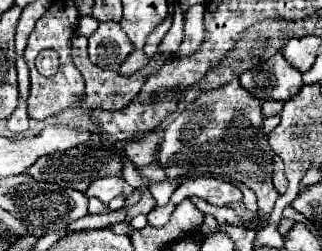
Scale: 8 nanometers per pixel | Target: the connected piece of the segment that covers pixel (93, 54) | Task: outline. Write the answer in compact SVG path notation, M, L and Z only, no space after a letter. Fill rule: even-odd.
M80 17L78 33L88 37L90 61L104 69L118 71L120 63L134 49L134 45L122 31L120 23L116 23L116 21L104 21L98 25L98 21L94 17Z

